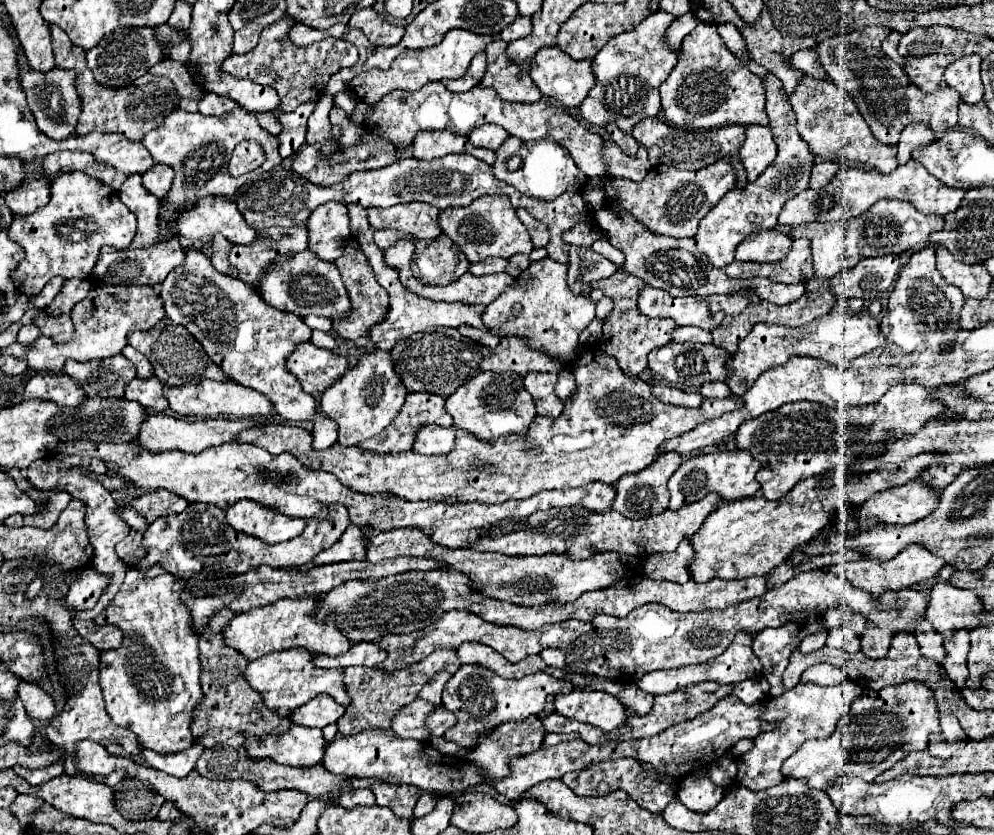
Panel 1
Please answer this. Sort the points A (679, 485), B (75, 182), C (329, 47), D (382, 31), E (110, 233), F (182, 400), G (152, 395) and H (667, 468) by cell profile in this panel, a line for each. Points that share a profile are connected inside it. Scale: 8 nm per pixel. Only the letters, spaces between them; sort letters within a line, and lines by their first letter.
A
B E
C
D
F
G
H

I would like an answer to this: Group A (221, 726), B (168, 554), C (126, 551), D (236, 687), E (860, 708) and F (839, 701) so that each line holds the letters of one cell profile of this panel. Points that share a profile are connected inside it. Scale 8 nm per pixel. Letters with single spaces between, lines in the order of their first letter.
A D
B
C
E
F

